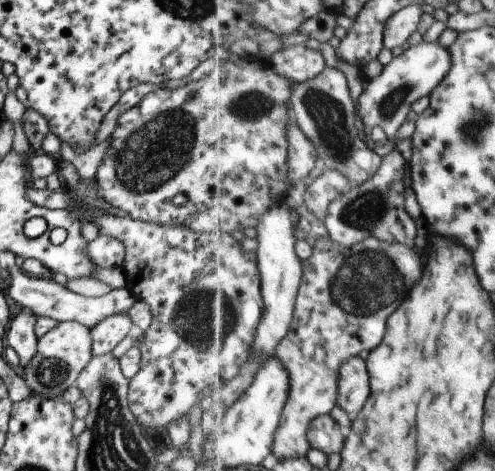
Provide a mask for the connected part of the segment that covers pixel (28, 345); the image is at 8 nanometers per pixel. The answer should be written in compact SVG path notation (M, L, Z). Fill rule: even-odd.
M23 309L13 320L11 320L8 330L4 337L4 343L14 349L20 357L20 366L28 367L34 356L37 354L38 338L35 336L36 317L29 309Z

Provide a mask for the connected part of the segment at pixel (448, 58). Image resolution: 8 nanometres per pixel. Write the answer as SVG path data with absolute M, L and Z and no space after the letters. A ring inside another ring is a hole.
M424 41L407 47L402 55L385 66L384 73L375 80L366 82L358 100L358 114L364 122L364 136L369 148L384 158L397 151L396 134L408 120L413 105L422 98L432 97L445 82L454 67L453 54L440 42Z

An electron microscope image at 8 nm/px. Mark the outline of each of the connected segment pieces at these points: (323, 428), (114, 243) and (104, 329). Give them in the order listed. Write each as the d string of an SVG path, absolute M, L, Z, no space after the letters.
M326 414L313 421L309 431L309 440L314 449L319 449L327 455L341 454L346 436L342 432L342 426L330 414Z
M99 235L96 240L88 244L90 260L96 266L106 269L123 269L125 247L120 240L109 235Z
M111 315L94 326L91 332L92 355L100 357L112 353L126 336L135 332L135 328L128 315Z

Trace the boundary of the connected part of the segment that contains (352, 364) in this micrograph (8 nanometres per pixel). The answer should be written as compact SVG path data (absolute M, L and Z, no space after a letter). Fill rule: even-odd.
M360 356L343 365L341 371L341 398L339 406L352 418L352 414L362 412L364 404L372 396L369 365Z

